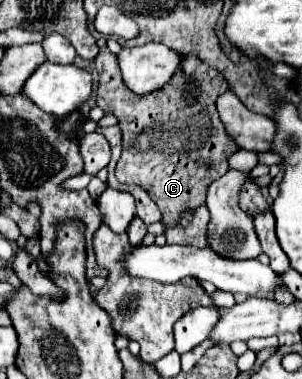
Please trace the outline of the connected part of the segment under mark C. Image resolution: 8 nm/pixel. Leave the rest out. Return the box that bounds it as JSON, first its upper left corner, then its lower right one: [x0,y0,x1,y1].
[94,45,238,225]

